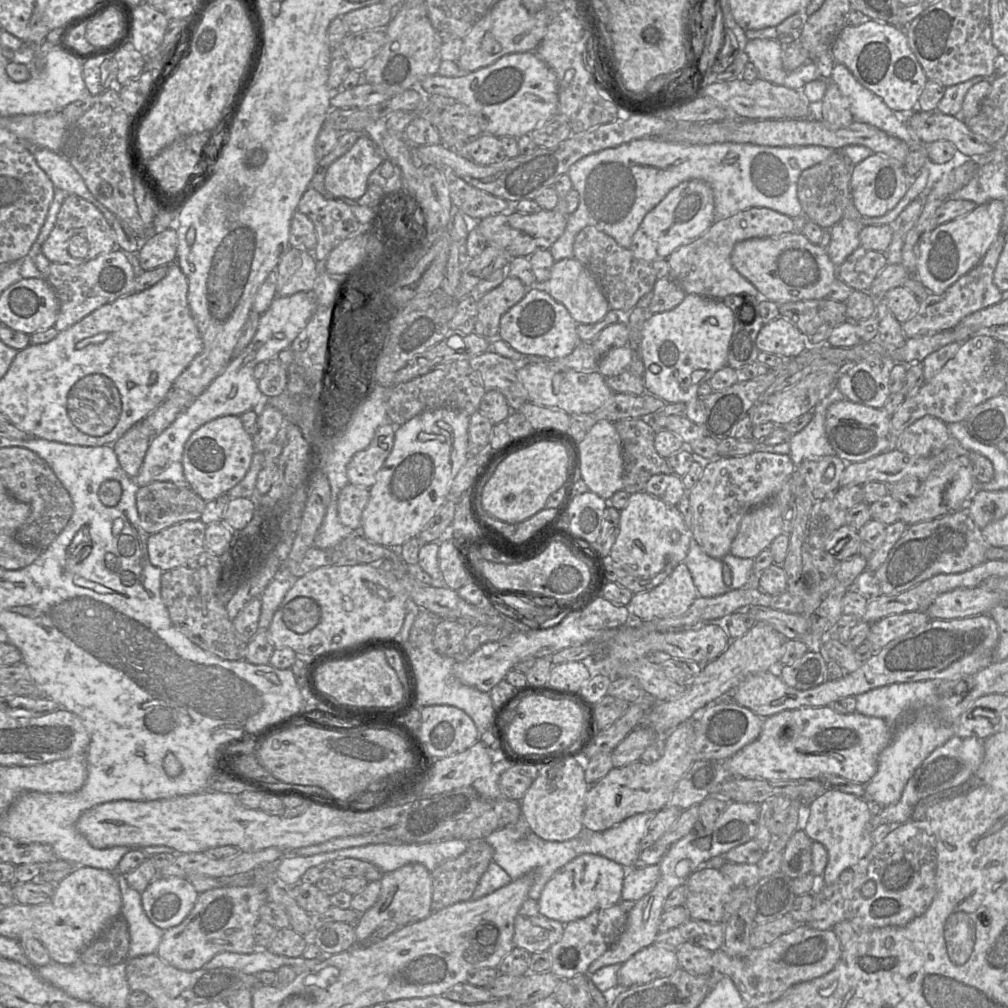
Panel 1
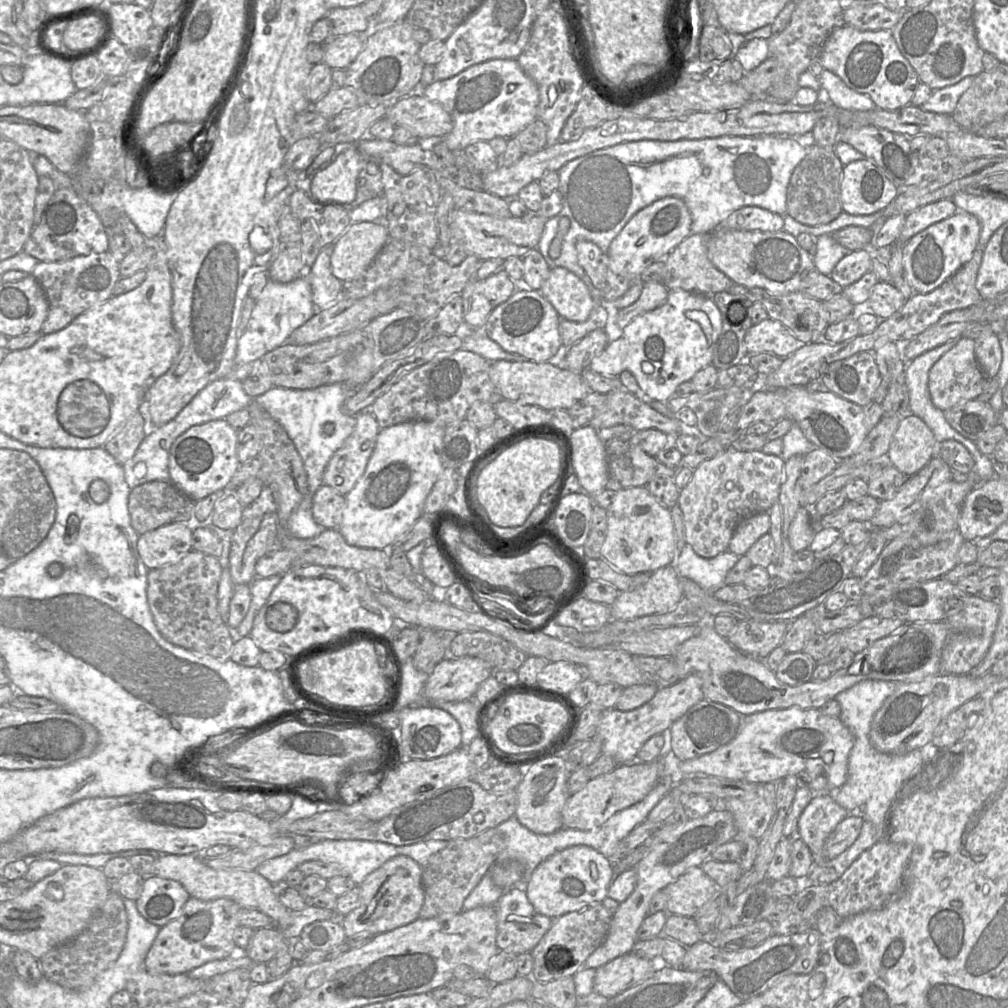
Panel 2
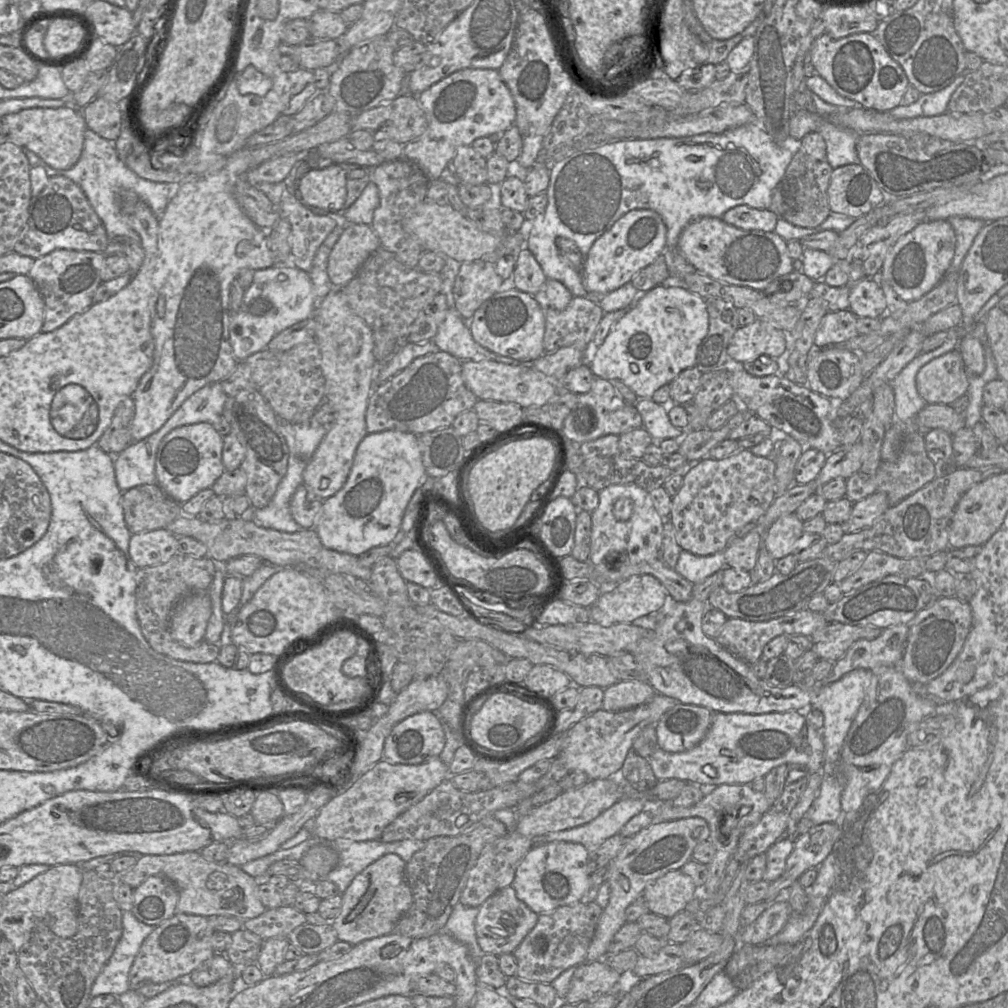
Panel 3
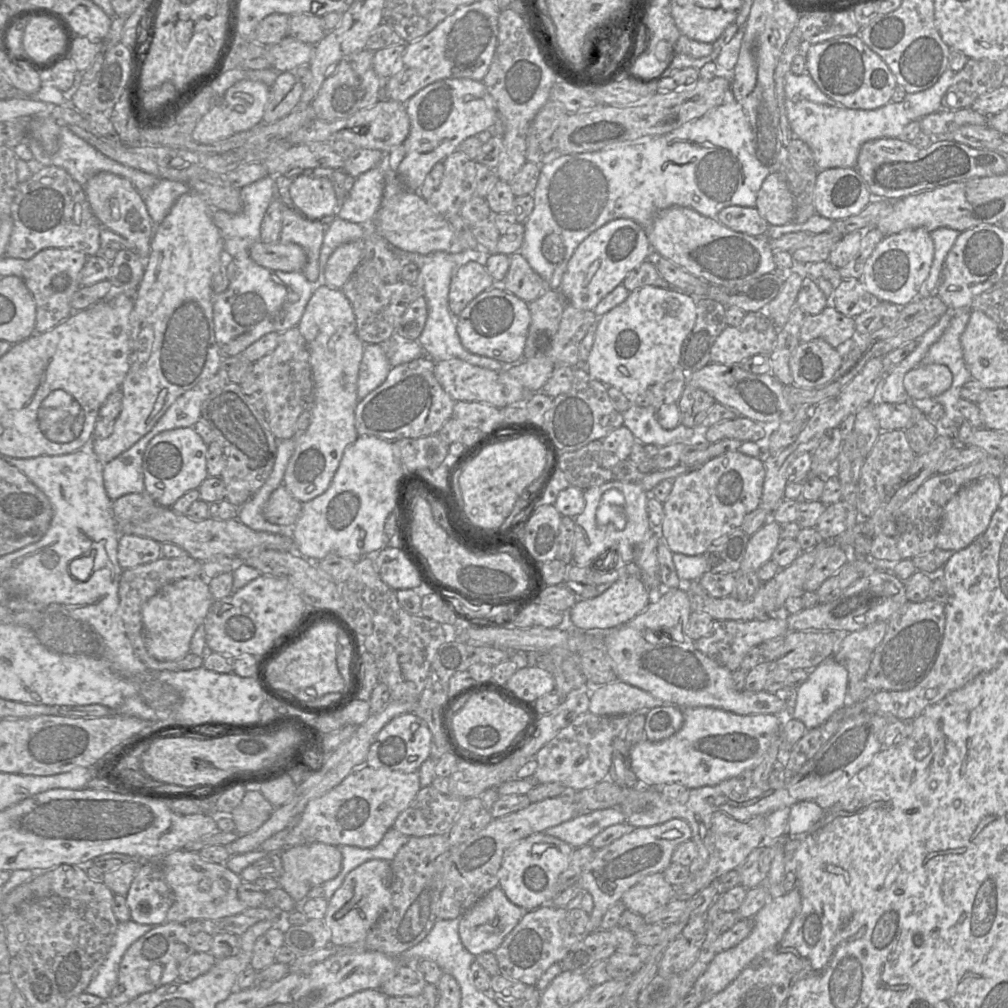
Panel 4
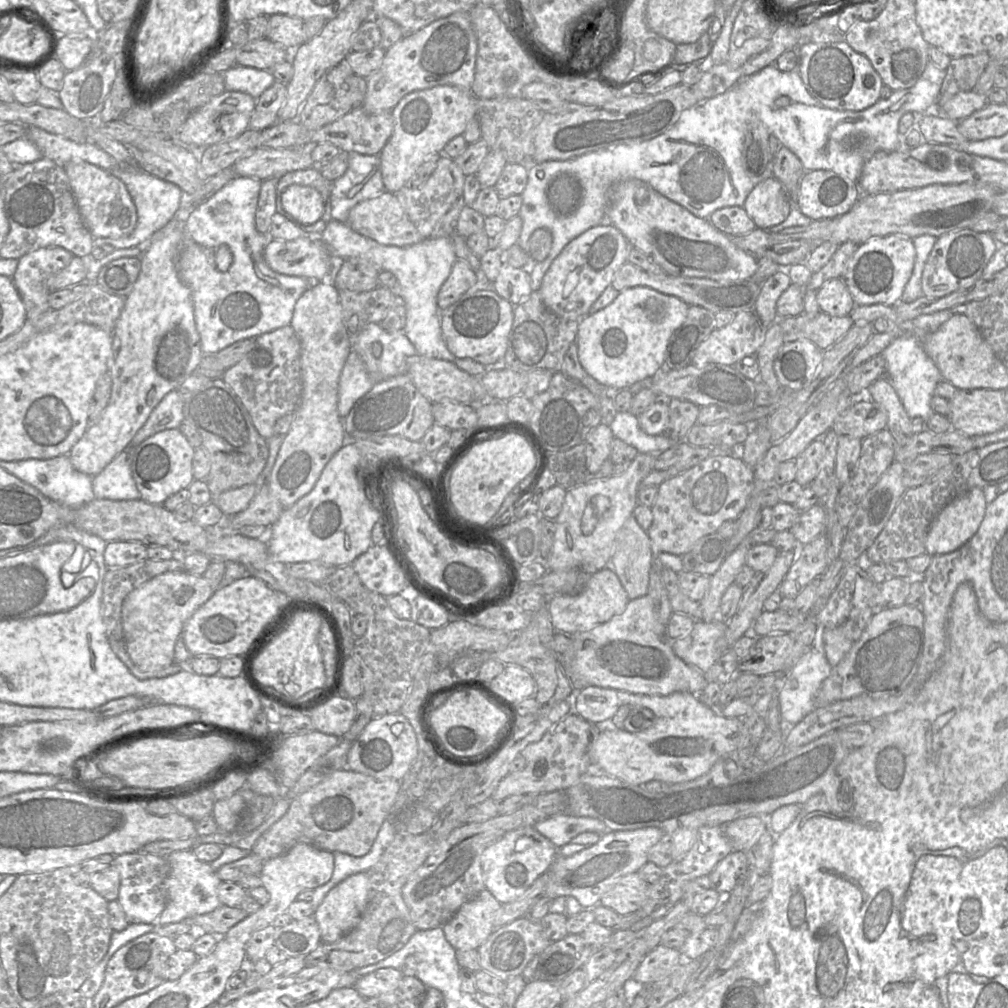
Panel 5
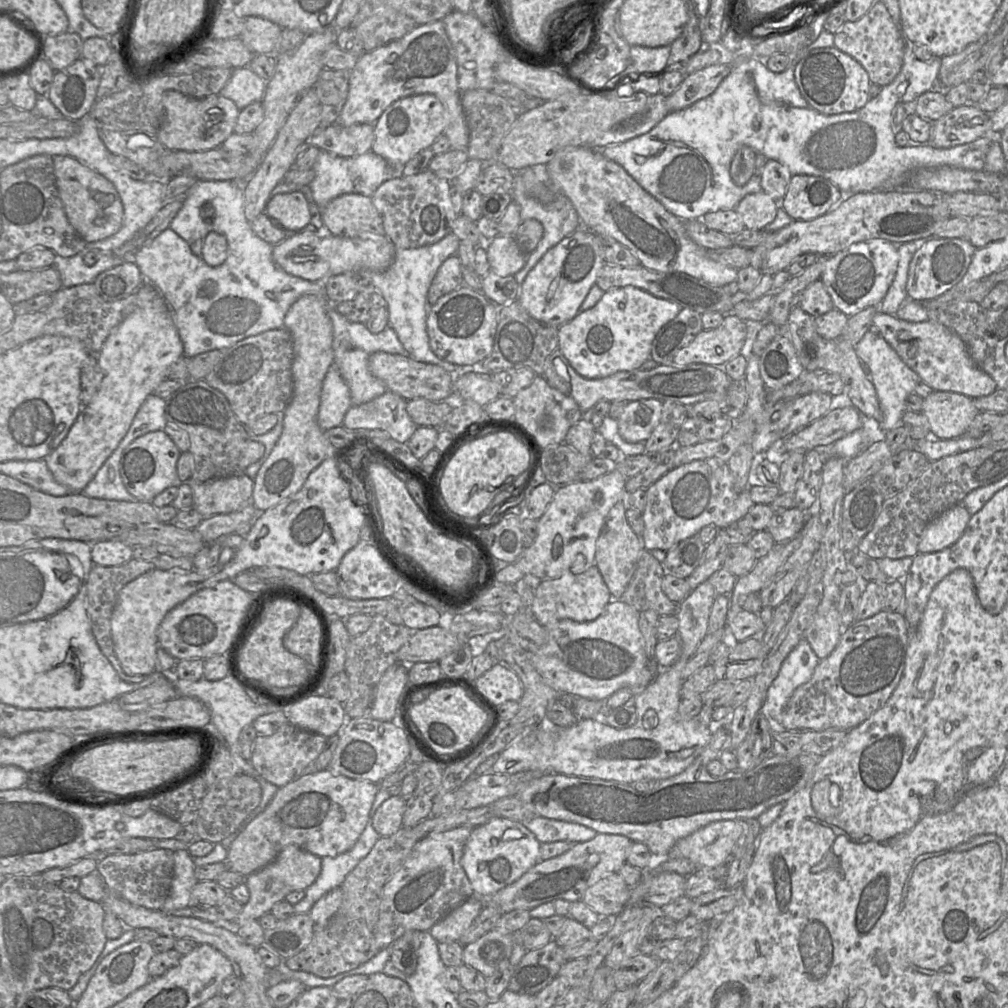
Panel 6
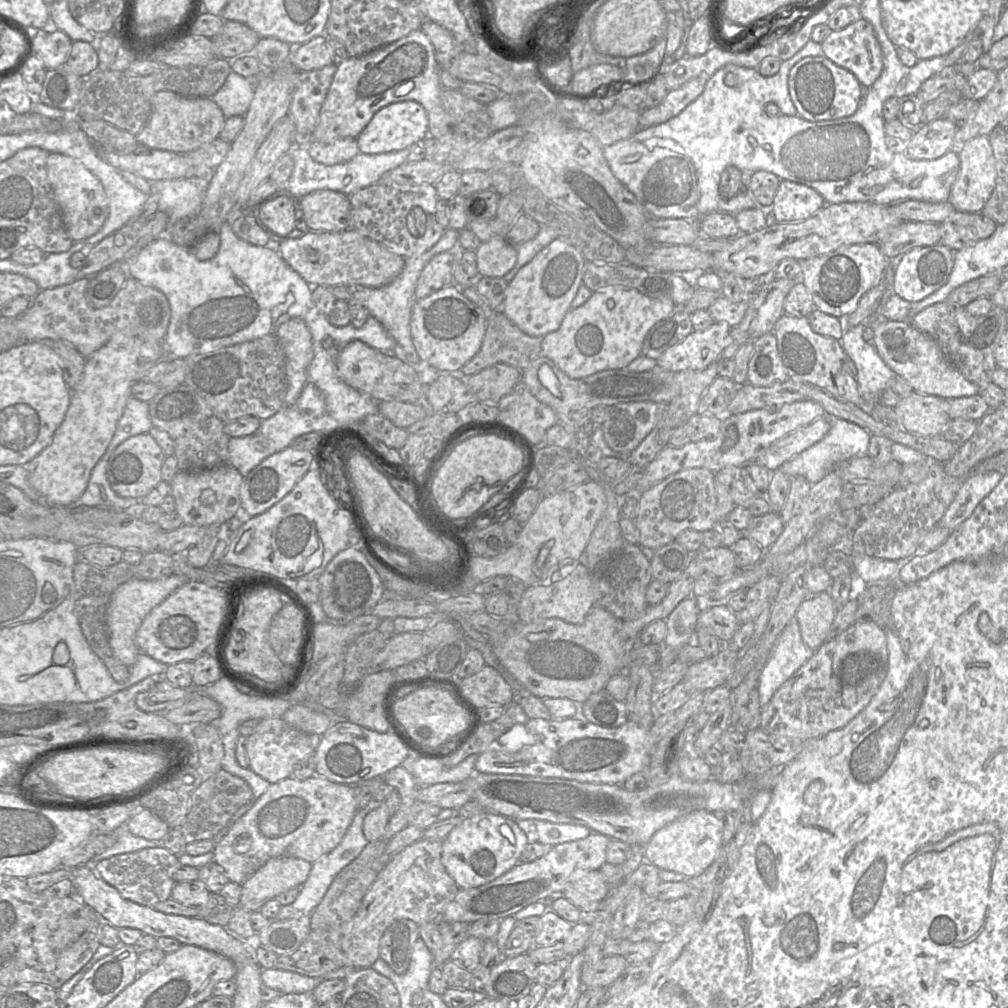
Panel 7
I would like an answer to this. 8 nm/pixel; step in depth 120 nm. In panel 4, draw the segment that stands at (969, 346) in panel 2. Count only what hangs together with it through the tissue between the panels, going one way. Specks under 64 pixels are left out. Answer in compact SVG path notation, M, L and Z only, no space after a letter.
M940 364L918 365L905 374L903 385L911 399L933 398L947 391L953 381L950 369Z

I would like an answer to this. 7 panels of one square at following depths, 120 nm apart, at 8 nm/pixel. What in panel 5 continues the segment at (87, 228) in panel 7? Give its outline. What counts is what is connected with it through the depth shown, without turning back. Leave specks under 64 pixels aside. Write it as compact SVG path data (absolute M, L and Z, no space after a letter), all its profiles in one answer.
M70 161L64 166L79 213L94 238L121 238L129 236L137 224L135 204L125 186L117 177L85 161Z

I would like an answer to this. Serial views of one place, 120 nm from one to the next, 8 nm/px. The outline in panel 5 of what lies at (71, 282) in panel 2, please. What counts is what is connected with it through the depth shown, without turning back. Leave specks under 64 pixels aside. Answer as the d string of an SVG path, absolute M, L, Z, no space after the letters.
M45 247L30 251L18 260L18 267L11 278L24 303L27 319L37 318L50 310L49 295L46 285L48 278L70 264L74 255L62 247Z

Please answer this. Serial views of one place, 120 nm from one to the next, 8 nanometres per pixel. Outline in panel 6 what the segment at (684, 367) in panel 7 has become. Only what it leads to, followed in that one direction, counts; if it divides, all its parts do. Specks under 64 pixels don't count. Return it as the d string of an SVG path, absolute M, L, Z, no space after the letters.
M725 315L719 327L701 331L695 339L682 348L671 365L708 364L723 367L741 354L747 336L747 322L736 315Z

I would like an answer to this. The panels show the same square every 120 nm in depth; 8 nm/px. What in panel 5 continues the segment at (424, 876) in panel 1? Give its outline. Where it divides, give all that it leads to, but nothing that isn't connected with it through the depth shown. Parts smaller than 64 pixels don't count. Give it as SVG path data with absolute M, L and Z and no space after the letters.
M368 872L351 875L329 891L313 915L323 942L334 943L357 926L369 893Z

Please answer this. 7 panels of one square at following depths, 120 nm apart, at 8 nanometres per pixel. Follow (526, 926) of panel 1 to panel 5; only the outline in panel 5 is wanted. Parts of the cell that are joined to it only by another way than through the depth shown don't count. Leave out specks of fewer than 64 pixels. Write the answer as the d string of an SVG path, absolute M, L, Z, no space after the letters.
M483 890L442 926L447 941L456 950L477 950L495 931L493 920L501 905L489 890Z

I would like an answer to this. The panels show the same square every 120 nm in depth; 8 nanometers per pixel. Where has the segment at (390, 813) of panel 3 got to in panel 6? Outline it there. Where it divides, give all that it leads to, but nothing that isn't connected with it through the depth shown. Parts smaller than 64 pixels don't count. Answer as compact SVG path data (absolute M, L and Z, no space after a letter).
M329 769L303 773L280 787L265 810L249 818L228 848L228 869L247 877L266 867L288 845L295 845L320 858L350 850L371 819L379 785L334 774Z

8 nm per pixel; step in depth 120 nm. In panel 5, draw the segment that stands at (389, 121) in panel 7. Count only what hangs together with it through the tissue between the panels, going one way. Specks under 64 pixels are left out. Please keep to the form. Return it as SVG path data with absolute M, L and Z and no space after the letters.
M441 85L408 93L391 109L393 133L379 153L387 192L395 193L405 187L430 155L442 153L450 140L464 133L468 123L476 119L476 99L470 90Z

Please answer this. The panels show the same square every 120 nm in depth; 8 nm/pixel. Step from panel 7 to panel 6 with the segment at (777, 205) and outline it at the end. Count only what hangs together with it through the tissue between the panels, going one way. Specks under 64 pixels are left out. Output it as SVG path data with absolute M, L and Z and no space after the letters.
M797 174L792 176L785 196L778 202L779 206L781 206L794 221L809 221L831 210L843 197L844 195L841 190L830 180L820 176Z

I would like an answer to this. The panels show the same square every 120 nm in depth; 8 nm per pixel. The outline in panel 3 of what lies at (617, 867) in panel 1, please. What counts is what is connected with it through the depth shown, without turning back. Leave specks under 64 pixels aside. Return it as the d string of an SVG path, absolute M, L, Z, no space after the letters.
M564 841L537 843L519 863L511 886L532 911L538 915L550 914L561 906L579 902L591 887L593 872L589 851L582 844Z

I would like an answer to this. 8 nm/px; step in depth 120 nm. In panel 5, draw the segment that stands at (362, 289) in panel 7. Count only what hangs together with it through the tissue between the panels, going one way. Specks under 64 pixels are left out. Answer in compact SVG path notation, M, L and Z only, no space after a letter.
M331 220L320 234L320 240L335 261L359 258L371 262L380 271L390 271L395 275L397 288L391 290L404 300L406 306L406 325L403 332L414 345L418 355L453 362L461 370L478 377L496 370L495 363L484 365L472 359L456 357L445 343L437 296L449 277L453 264L459 260L451 236L424 239L410 246L399 247L380 244L356 232L347 223Z

